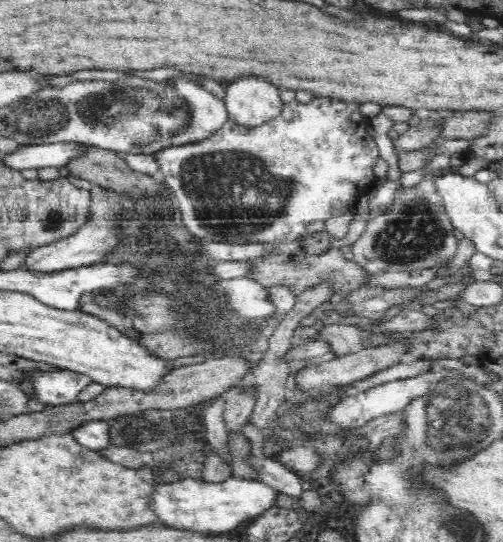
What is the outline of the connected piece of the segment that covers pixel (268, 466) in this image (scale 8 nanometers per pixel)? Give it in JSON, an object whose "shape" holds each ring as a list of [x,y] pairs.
{"shape":[[[253,456],[252,460],[254,460],[256,468],[258,468],[262,483],[278,493],[284,493],[288,497],[292,497],[293,501],[300,502],[300,497],[304,495],[304,489],[300,484],[299,474],[273,457],[258,459]]]}

